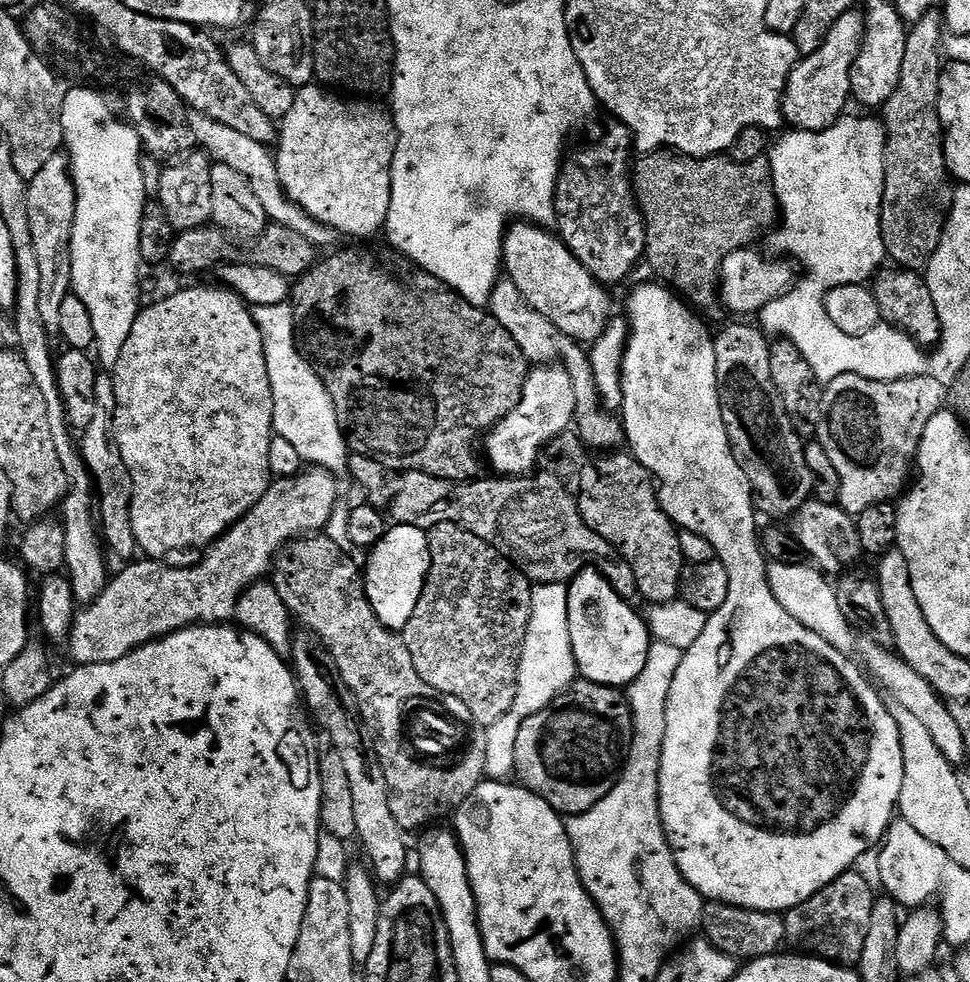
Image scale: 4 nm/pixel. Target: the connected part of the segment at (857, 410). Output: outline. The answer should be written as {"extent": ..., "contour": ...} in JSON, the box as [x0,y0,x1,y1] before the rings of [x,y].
{"extent":[815,374,946,517],"contour":[[[842,374],[827,381],[815,439],[838,474],[838,503],[845,512],[858,517],[862,510],[895,501],[905,491],[918,460],[926,422],[945,404],[946,385],[933,376],[871,380],[858,374]]]}

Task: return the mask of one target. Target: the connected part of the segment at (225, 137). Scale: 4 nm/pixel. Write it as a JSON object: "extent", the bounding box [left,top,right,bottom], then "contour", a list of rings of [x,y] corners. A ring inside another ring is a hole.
{"extent":[188,111,338,250],"contour":[[[189,111],[188,123],[192,126],[192,133],[196,139],[197,145],[206,153],[209,160],[225,164],[238,170],[238,174],[243,174],[254,186],[254,194],[258,194],[258,202],[262,202],[263,208],[266,209],[269,221],[278,226],[287,226],[295,233],[302,234],[318,250],[328,250],[335,240],[338,240],[338,234],[330,226],[319,224],[302,206],[298,206],[286,194],[282,184],[282,178],[278,176],[278,166],[273,149],[267,144],[254,142],[254,138],[246,138],[246,134],[238,134],[238,130],[231,129],[230,126],[222,126],[222,122],[214,122],[201,112]]]}

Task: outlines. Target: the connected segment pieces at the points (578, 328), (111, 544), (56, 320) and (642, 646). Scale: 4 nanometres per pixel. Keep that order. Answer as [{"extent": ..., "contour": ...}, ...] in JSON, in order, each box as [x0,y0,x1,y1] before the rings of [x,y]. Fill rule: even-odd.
[{"extent":[503,222,613,345],"contour":[[[516,222],[504,233],[503,269],[507,279],[522,290],[522,298],[542,314],[562,334],[581,345],[591,345],[604,332],[613,315],[609,289],[598,283],[586,268],[574,258],[574,254],[565,246],[559,235],[552,236],[547,227],[527,222]]]},{"extent":[79,375,137,562],"contour":[[[97,375],[94,386],[96,409],[90,426],[83,429],[84,441],[79,441],[80,453],[92,476],[95,495],[98,497],[98,521],[103,541],[109,553],[121,556],[124,562],[131,561],[137,555],[134,526],[132,525],[132,479],[126,462],[122,462],[120,448],[112,434],[112,411],[116,409],[116,395],[111,375]]]},{"extent":[26,154,76,336],"contour":[[[58,154],[42,166],[41,172],[28,181],[26,210],[30,217],[30,235],[40,269],[38,307],[49,336],[60,336],[62,302],[72,292],[72,231],[76,213],[76,187],[72,181],[72,165],[67,155]]]},{"extent":[568,568,650,689],"contour":[[[595,568],[579,572],[568,584],[568,625],[579,675],[595,684],[623,689],[646,666],[650,633],[643,615],[632,609]]]}]

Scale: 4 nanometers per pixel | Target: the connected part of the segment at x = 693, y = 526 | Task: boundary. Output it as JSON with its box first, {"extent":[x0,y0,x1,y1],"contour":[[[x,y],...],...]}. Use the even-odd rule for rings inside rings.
{"extent":[622,283,904,914],"contour":[[[655,283],[640,284],[628,296],[626,319],[630,331],[622,362],[624,438],[631,455],[635,456],[636,461],[658,485],[660,505],[665,514],[677,528],[702,534],[702,538],[706,538],[706,542],[714,546],[716,559],[722,566],[726,566],[726,574],[730,574],[730,594],[726,594],[726,602],[722,602],[717,612],[709,615],[706,630],[702,630],[698,642],[683,649],[684,657],[678,666],[678,674],[674,674],[674,683],[670,685],[670,694],[666,698],[666,738],[660,759],[660,817],[682,878],[686,878],[686,882],[690,882],[690,886],[694,886],[694,890],[698,890],[705,901],[783,914],[814,898],[818,890],[834,882],[834,878],[838,878],[843,872],[849,871],[855,865],[852,864],[855,860],[862,859],[887,836],[888,828],[897,815],[902,794],[904,763],[900,731],[893,709],[884,705],[885,697],[877,690],[861,665],[856,665],[849,653],[830,646],[826,638],[818,638],[814,630],[806,630],[806,626],[802,626],[798,618],[786,614],[786,610],[782,610],[782,602],[774,598],[774,590],[770,590],[768,581],[769,561],[760,549],[760,537],[758,527],[756,528],[758,509],[752,499],[752,487],[746,474],[742,474],[742,466],[738,466],[734,458],[730,438],[726,434],[726,422],[722,422],[714,332],[703,324],[705,321],[673,289],[663,283]]]}

